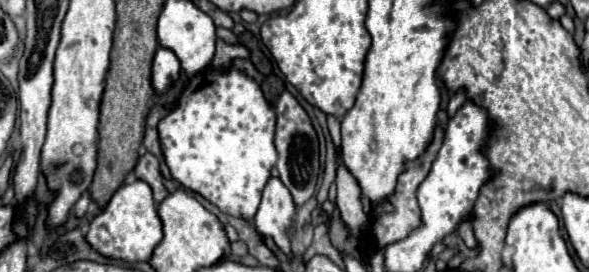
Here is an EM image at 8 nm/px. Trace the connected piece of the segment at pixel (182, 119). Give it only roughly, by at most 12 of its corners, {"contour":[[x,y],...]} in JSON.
{"contour":[[207,67],[159,123],[171,175],[253,217],[277,161],[259,85]]}

